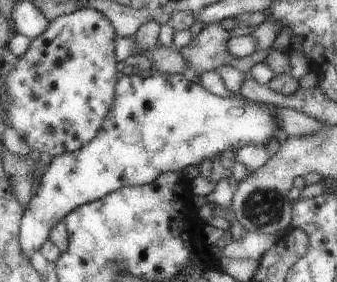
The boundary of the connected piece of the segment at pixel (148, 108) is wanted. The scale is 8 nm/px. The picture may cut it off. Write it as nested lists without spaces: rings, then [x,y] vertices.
[[[151,71],[138,76],[120,75],[113,89],[115,95],[111,109],[103,117],[95,137],[73,153],[63,153],[49,159],[47,169],[37,177],[34,193],[27,207],[24,207],[18,229],[19,249],[27,259],[39,251],[53,225],[78,205],[123,186],[150,184],[160,173],[180,172],[188,165],[199,165],[205,159],[213,161],[225,149],[233,149],[234,152],[245,145],[266,146],[271,138],[284,138],[279,132],[279,125],[275,125],[275,107],[241,96],[217,97],[200,84],[190,82],[186,74]]]

